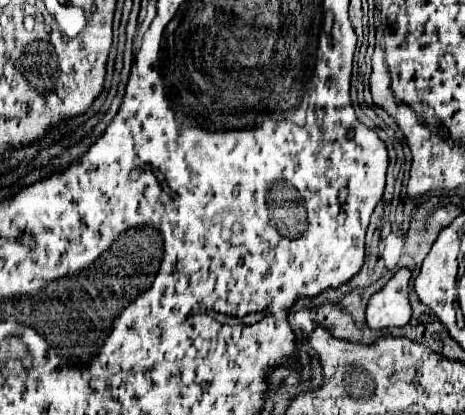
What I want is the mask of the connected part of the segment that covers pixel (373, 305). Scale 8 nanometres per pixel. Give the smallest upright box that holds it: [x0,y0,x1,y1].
[367,269,411,329]

